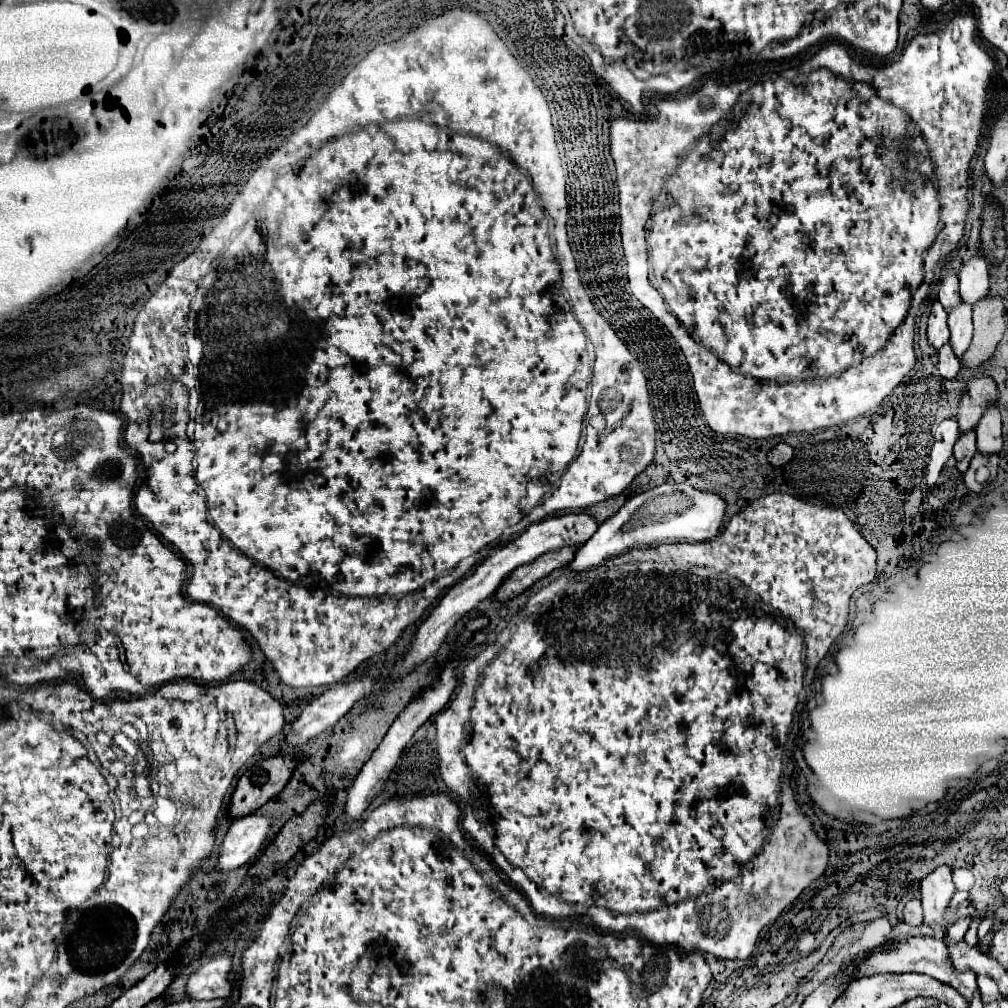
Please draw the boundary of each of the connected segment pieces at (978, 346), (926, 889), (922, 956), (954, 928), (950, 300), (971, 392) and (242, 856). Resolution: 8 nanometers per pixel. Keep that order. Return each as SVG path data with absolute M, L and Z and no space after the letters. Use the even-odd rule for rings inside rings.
M986 296L974 306L974 338L968 352L962 356L962 368L978 368L988 362L1006 330L1002 298Z
M940 866L934 872L930 872L920 882L922 892L922 908L924 908L924 924L928 926L942 926L944 912L952 900L956 886L952 882L952 868Z
M924 936L924 938L904 938L904 940L894 940L890 942L890 946L882 952L874 952L870 954L862 964L860 964L860 972L858 978L862 976L872 976L872 974L880 974L880 972L920 972L920 974L928 974L940 982L952 984L962 996L966 996L966 1002L972 1002L974 992L976 992L976 982L972 978L970 972L956 972L952 962L948 960L948 950L946 944L938 938L932 936Z
M962 918L962 920L958 920L956 924L952 924L952 926L948 928L948 932L946 932L946 934L948 934L948 940L950 940L950 942L960 942L960 940L964 938L970 922L972 922L972 918Z
M950 272L942 282L940 282L940 294L938 294L940 304L944 306L946 312L950 312L954 306L960 306L960 294L958 294L958 276Z
M978 376L978 378L970 380L968 390L962 394L960 408L958 408L960 432L964 434L966 430L974 430L976 424L980 422L982 414L986 412L986 408L998 404L998 398L1000 398L1000 394L998 394L998 388L992 378Z
M250 814L244 818L238 818L232 822L230 830L224 836L224 842L218 852L216 870L218 872L230 872L234 868L240 868L250 862L260 850L262 842L274 822L274 816L258 816Z

